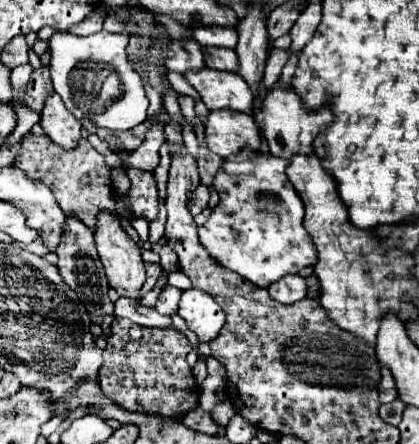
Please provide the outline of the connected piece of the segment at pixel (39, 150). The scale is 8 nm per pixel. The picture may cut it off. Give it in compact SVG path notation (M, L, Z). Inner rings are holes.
M28 134L16 158L16 166L24 170L26 176L42 180L52 190L60 208L66 212L72 210L72 214L80 218L84 224L90 224L90 228L94 228L96 214L100 210L104 208L116 210L114 202L110 200L110 194L112 194L110 168L106 166L104 158L92 148L92 144L86 138L82 138L74 150L66 150L58 146L56 142L52 142L48 136Z

